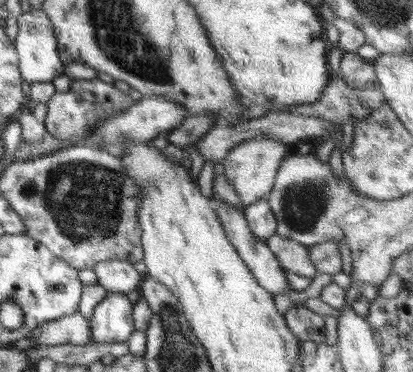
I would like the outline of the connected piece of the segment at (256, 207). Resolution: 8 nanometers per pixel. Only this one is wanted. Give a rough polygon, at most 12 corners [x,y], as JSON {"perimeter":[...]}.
{"perimeter":[[267,196],[246,206],[251,232],[271,242],[276,220]]}

